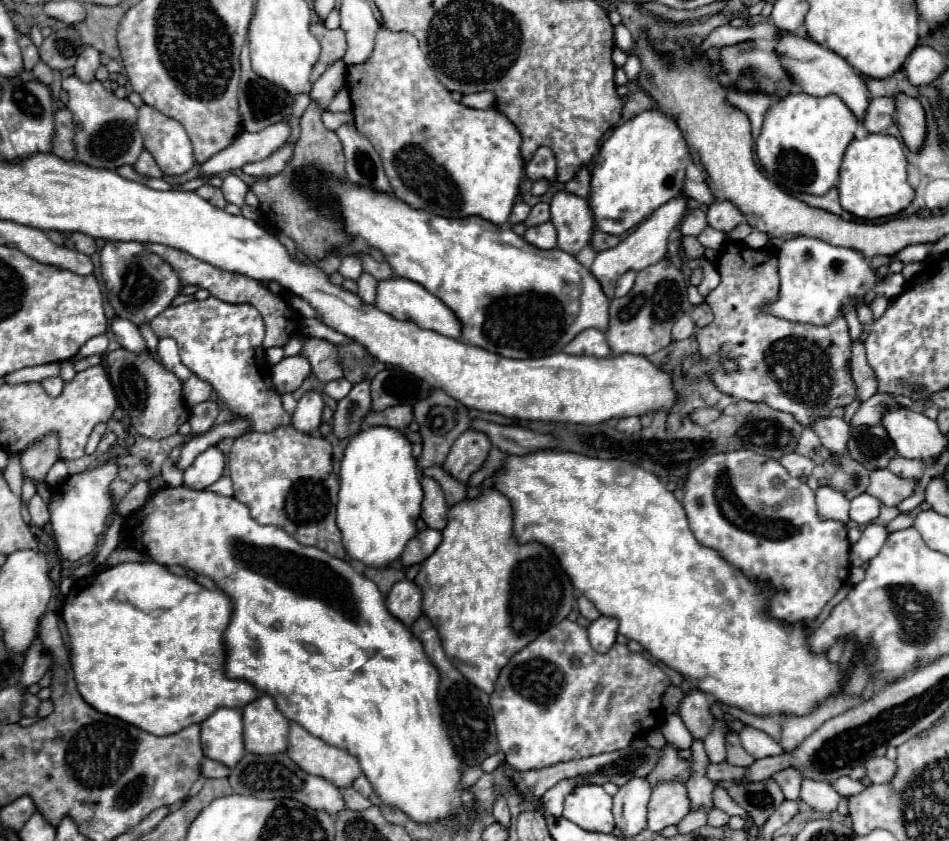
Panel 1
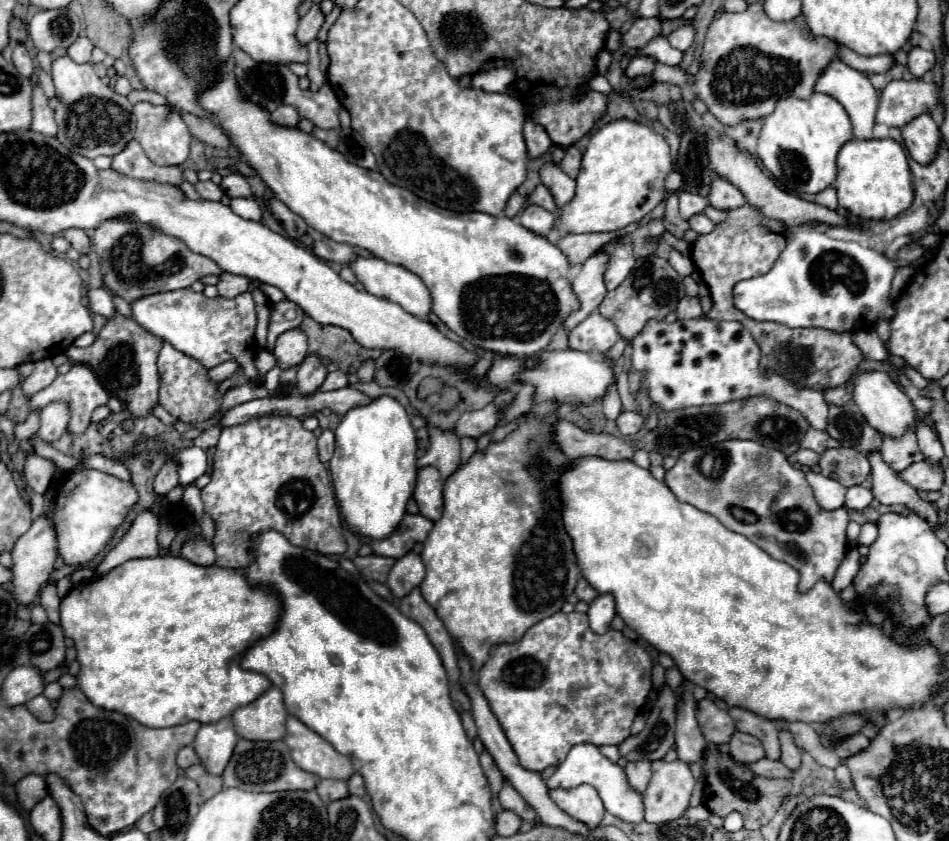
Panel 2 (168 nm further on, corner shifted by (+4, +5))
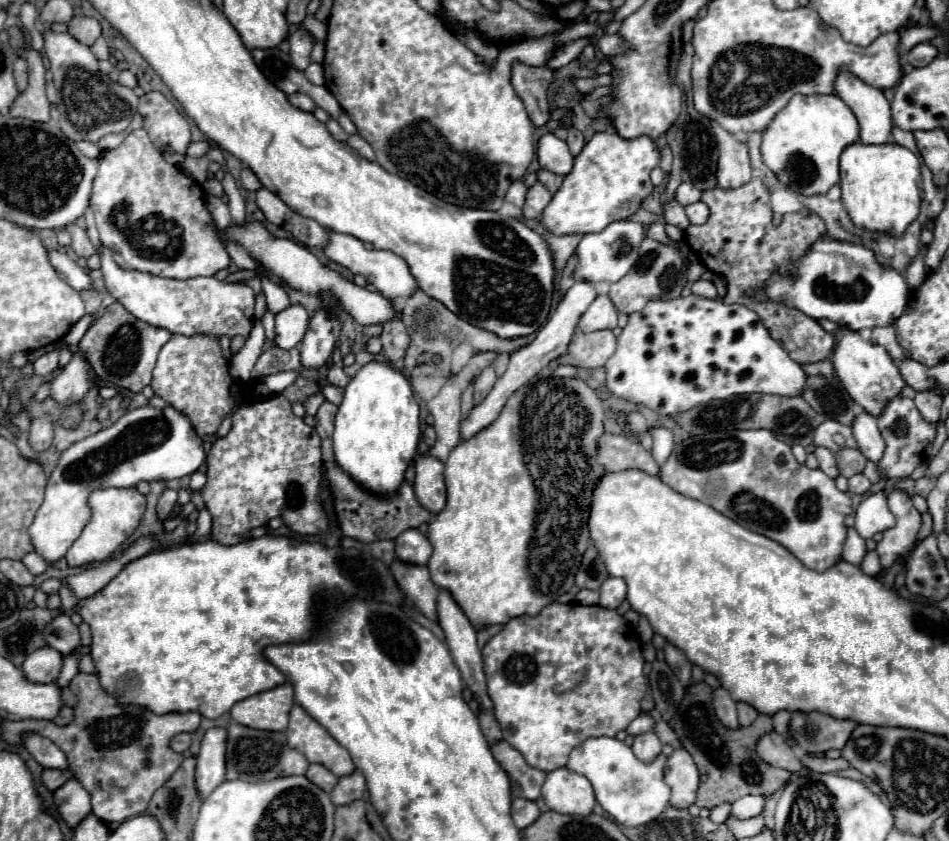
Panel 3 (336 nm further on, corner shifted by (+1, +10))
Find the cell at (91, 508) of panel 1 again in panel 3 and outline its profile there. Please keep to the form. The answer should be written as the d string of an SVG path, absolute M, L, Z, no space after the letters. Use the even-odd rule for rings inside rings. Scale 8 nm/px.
M117 488L95 490L89 496L89 504L93 508L91 522L83 528L81 536L73 542L73 546L67 550L67 556L65 556L67 564L71 568L109 560L115 554L115 550L135 532L143 512L145 512L145 496L141 492L137 492L135 488L127 488L127 490L117 490Z

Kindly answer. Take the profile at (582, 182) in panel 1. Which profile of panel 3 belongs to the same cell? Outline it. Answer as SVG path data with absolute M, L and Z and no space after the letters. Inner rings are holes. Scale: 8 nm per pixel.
M569 128L569 136L567 136L567 144L571 148L571 154L577 156L581 152L581 148L585 146L585 140L583 140L583 134L577 130L577 128Z

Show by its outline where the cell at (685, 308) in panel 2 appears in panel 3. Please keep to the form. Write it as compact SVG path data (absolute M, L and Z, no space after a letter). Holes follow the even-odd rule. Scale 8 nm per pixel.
M697 280L691 284L691 292L697 296L707 296L707 298L715 298L717 296L717 288L711 280Z

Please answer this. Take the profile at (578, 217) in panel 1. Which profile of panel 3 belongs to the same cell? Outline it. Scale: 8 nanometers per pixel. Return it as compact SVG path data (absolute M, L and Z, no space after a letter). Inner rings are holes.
M551 132L541 136L541 140L537 144L537 158L539 158L539 164L543 170L551 170L551 172L561 174L561 176L571 172L573 156L567 148L567 142L557 138Z

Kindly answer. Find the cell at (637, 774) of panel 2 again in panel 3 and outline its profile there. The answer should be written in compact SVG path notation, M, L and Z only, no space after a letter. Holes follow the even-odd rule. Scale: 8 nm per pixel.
M649 730L645 734L635 736L633 742L633 752L635 756L639 756L639 760L653 760L657 754L661 754L661 740L655 734L655 730Z

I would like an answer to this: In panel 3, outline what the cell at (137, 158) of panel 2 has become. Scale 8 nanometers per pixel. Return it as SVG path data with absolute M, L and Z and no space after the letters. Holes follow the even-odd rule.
M133 130L119 148L103 152L99 160L99 172L93 180L91 206L95 210L95 222L97 222L101 242L113 250L115 262L121 268L135 268L163 278L187 280L197 276L213 276L215 272L231 264L229 254L219 238L215 220L205 206L203 188L193 178L183 174L177 166L167 164L161 152L153 146L145 130ZM165 224L181 224L181 228L177 228L181 230L181 234L171 236Z

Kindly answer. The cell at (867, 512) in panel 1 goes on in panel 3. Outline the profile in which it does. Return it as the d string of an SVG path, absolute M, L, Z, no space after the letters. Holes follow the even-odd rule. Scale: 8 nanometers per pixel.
M853 474L849 478L849 492L853 494L863 494L871 488L871 482L865 478L865 474Z

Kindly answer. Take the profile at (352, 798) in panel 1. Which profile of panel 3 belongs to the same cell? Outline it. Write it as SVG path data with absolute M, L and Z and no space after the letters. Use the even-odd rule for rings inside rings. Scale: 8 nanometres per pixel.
M309 764L305 776L307 776L313 784L317 784L319 788L323 788L325 792L331 792L331 788L335 786L335 780L339 780L339 778L333 776L327 768L323 768L321 764Z

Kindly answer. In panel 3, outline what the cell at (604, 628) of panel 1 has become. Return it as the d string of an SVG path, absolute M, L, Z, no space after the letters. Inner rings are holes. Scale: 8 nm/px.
M607 578L603 582L603 588L599 588L599 594L601 594L601 600L599 604L603 608L617 608L625 596L627 596L627 584L623 578Z

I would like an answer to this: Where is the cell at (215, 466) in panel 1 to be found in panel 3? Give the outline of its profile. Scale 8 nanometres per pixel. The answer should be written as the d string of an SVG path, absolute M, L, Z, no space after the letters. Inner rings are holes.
M141 406L127 410L109 428L77 440L61 452L59 462L47 480L45 500L29 528L35 552L49 564L67 554L69 546L79 538L81 530L91 520L91 506L87 498L93 490L135 488L139 482L183 478L193 474L203 462L203 442L187 416L179 410L173 406Z

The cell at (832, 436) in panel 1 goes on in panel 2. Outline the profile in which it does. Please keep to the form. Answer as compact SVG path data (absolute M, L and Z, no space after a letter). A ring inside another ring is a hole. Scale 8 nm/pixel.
M706 317L688 321L648 321L644 333L632 341L632 365L644 371L642 377L650 399L666 411L690 405L714 405L744 399L748 395L768 395L796 411L820 431L828 427L828 403L820 391L796 389L780 375L764 377L758 369L760 349L752 335L736 321L712 321Z

